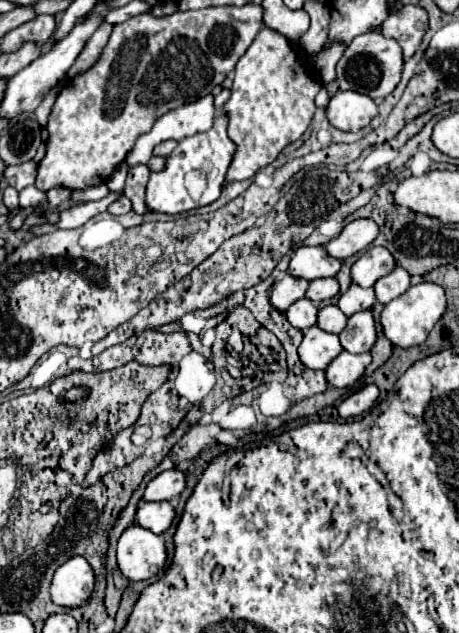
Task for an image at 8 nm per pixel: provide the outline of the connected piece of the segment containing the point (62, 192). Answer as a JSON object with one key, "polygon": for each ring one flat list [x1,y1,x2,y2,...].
{"polygon":[[52,188,46,192,48,196,48,206,58,206,62,200,66,200,70,196,70,190,66,188]]}

